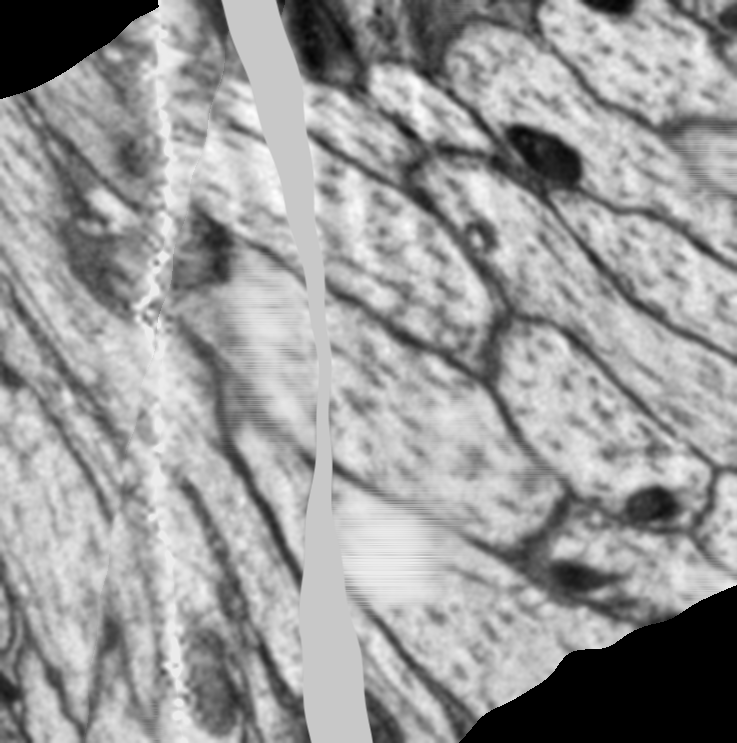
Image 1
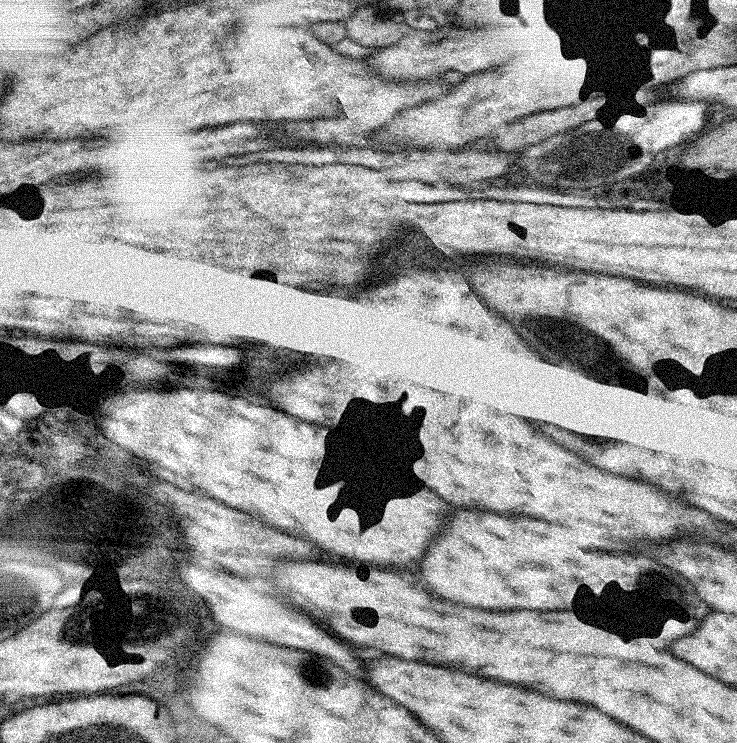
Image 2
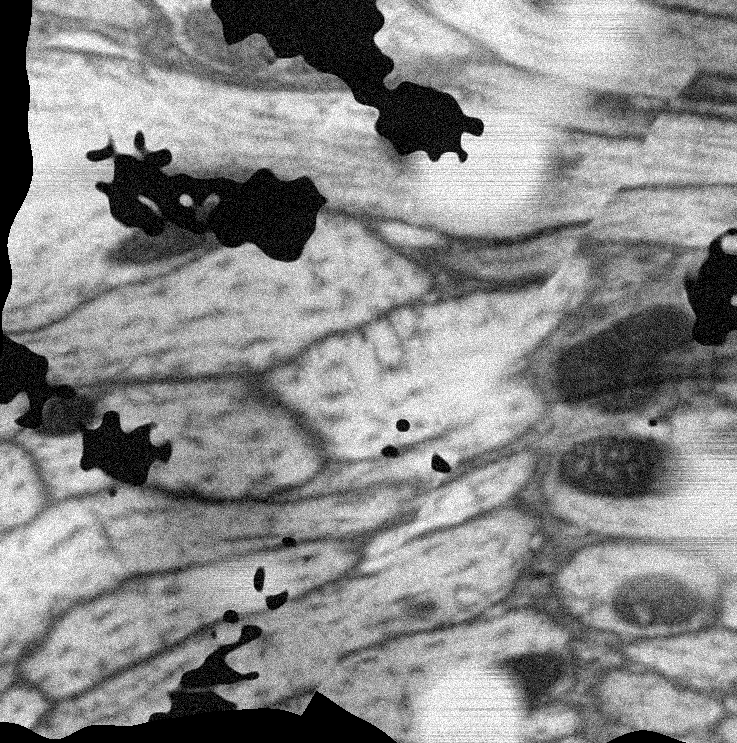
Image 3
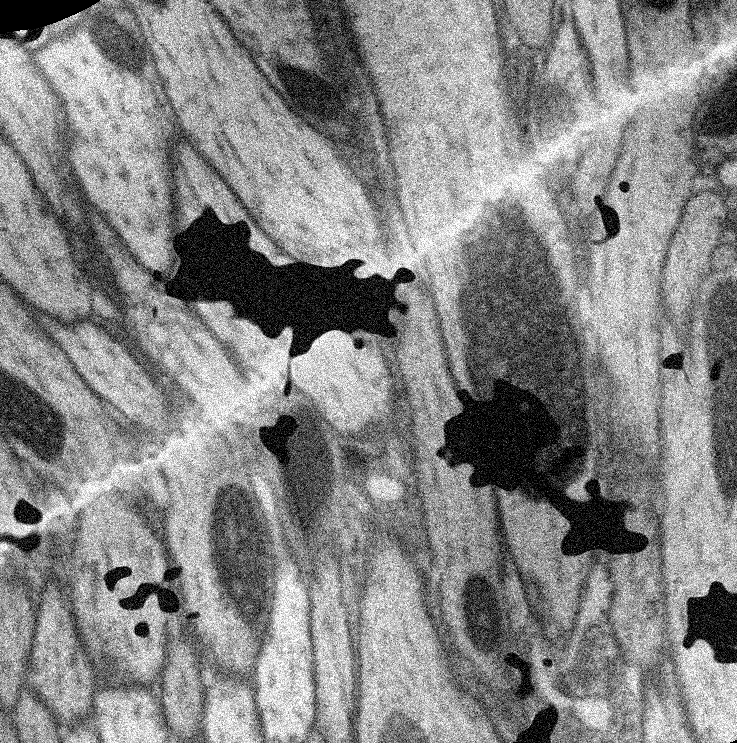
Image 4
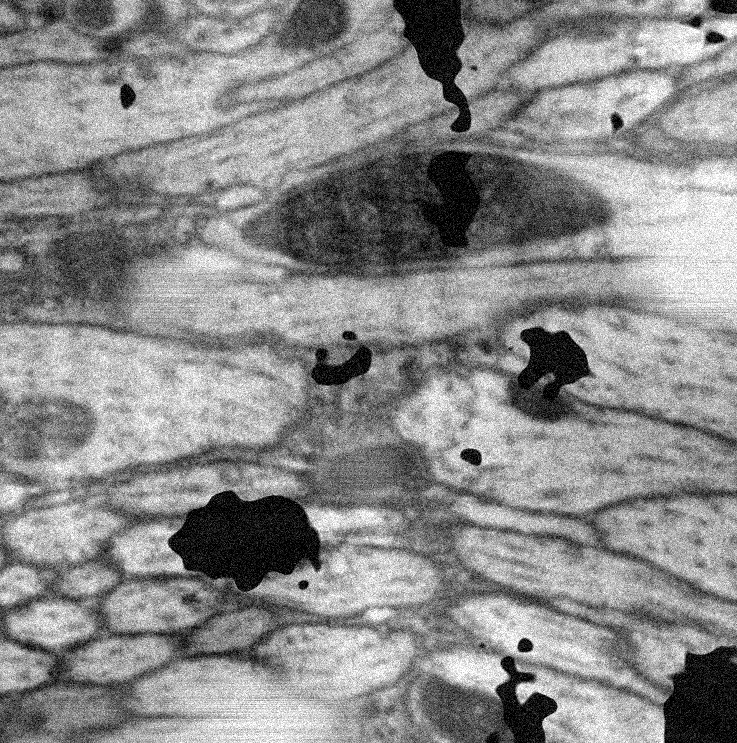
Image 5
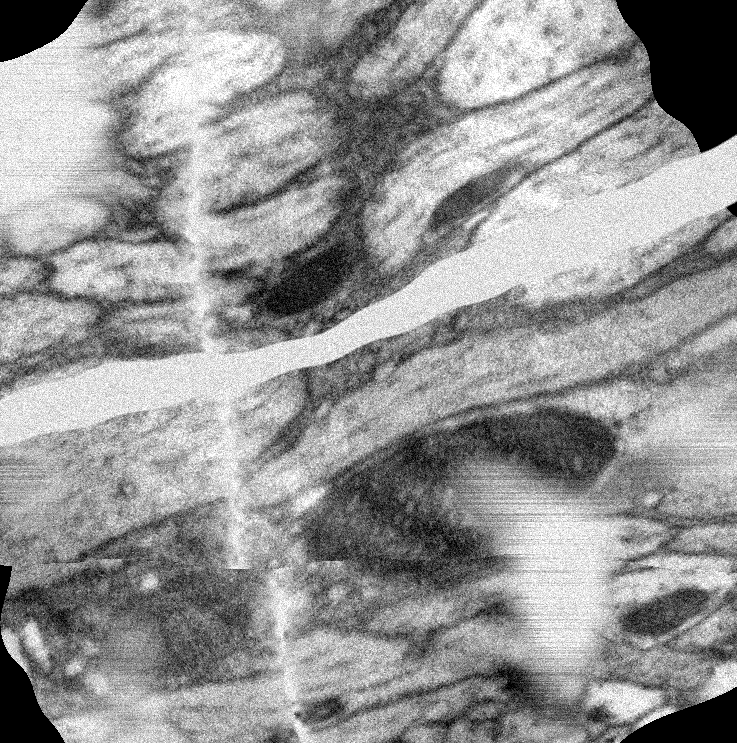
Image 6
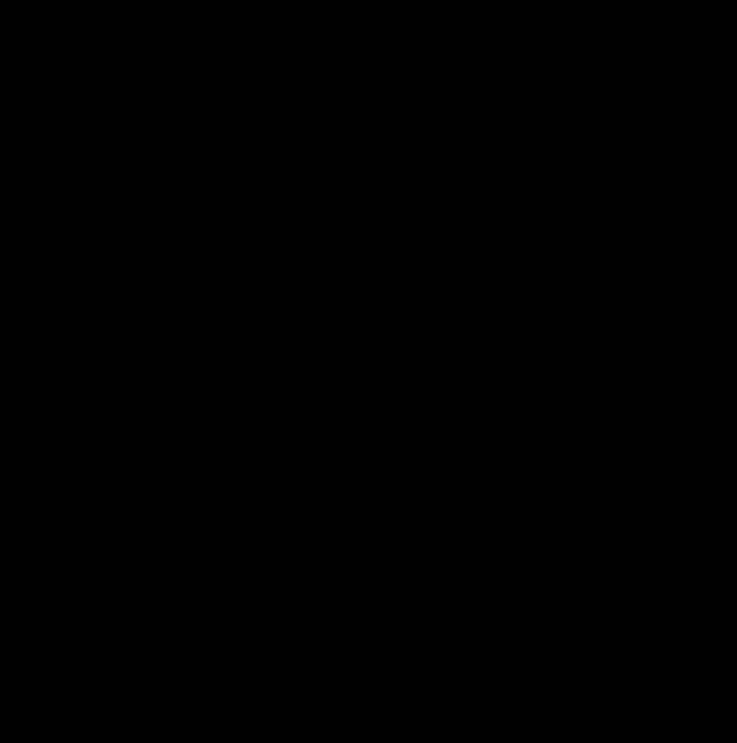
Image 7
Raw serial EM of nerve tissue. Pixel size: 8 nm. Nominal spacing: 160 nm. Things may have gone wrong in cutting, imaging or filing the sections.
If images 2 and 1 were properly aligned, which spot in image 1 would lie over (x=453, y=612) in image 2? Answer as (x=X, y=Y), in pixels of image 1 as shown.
(x=591, y=325)

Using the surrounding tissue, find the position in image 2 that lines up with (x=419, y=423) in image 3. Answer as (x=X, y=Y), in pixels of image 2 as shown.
(x=342, y=537)

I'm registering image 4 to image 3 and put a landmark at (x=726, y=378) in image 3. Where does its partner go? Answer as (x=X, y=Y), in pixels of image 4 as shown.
(x=338, y=674)

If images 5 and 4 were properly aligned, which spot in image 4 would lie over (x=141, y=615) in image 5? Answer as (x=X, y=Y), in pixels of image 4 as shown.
(x=226, y=713)

